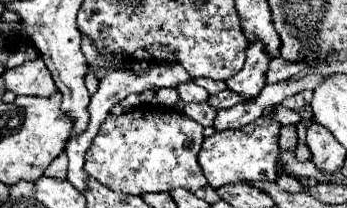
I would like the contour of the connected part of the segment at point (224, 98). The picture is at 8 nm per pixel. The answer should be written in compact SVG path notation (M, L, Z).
M222 91L222 93L218 93L218 95L212 95L212 97L208 99L208 103L210 103L210 107L214 107L216 111L218 111L218 109L228 109L228 107L238 105L238 95L234 95L232 91Z

